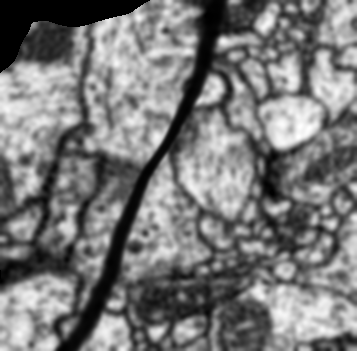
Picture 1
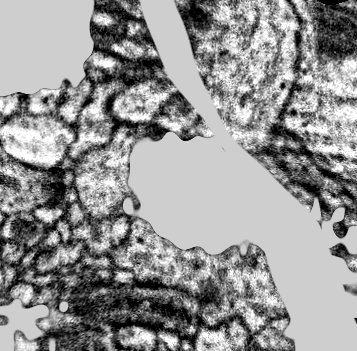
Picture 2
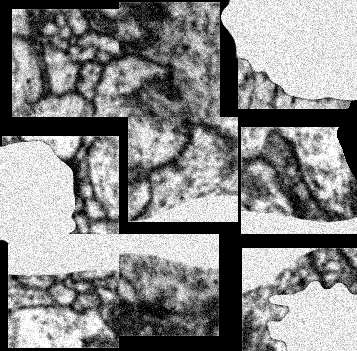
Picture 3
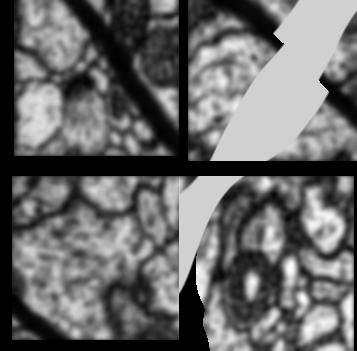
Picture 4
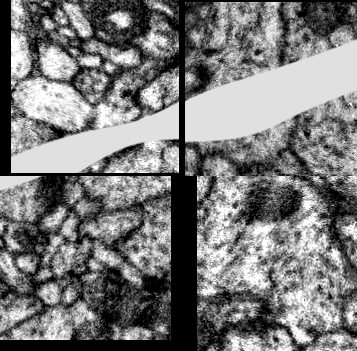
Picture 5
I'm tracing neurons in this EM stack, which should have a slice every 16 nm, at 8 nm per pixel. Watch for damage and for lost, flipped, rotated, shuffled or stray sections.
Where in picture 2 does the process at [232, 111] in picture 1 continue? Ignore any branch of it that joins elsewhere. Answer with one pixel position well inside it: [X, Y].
[95, 130]

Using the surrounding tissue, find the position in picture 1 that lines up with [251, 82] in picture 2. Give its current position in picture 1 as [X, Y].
[128, 86]

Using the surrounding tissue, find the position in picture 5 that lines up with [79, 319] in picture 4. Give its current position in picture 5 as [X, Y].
[230, 272]

